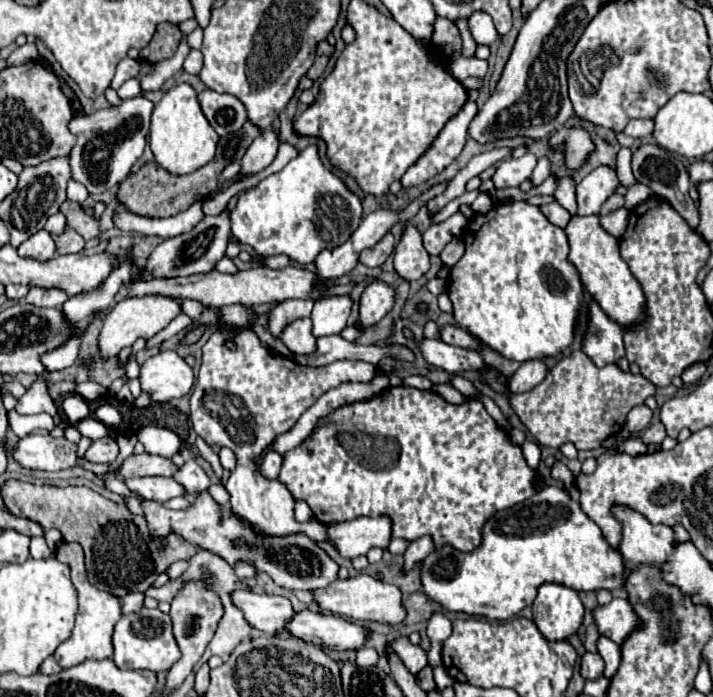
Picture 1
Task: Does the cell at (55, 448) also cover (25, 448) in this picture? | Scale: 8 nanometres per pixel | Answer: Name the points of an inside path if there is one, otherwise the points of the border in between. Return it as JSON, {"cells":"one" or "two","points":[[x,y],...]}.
{"cells":"one","points":[[40,447]]}

